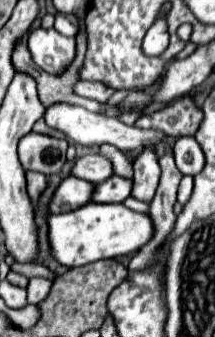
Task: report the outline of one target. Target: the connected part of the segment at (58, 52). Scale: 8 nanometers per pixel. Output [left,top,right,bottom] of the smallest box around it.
[28,28,76,76]

